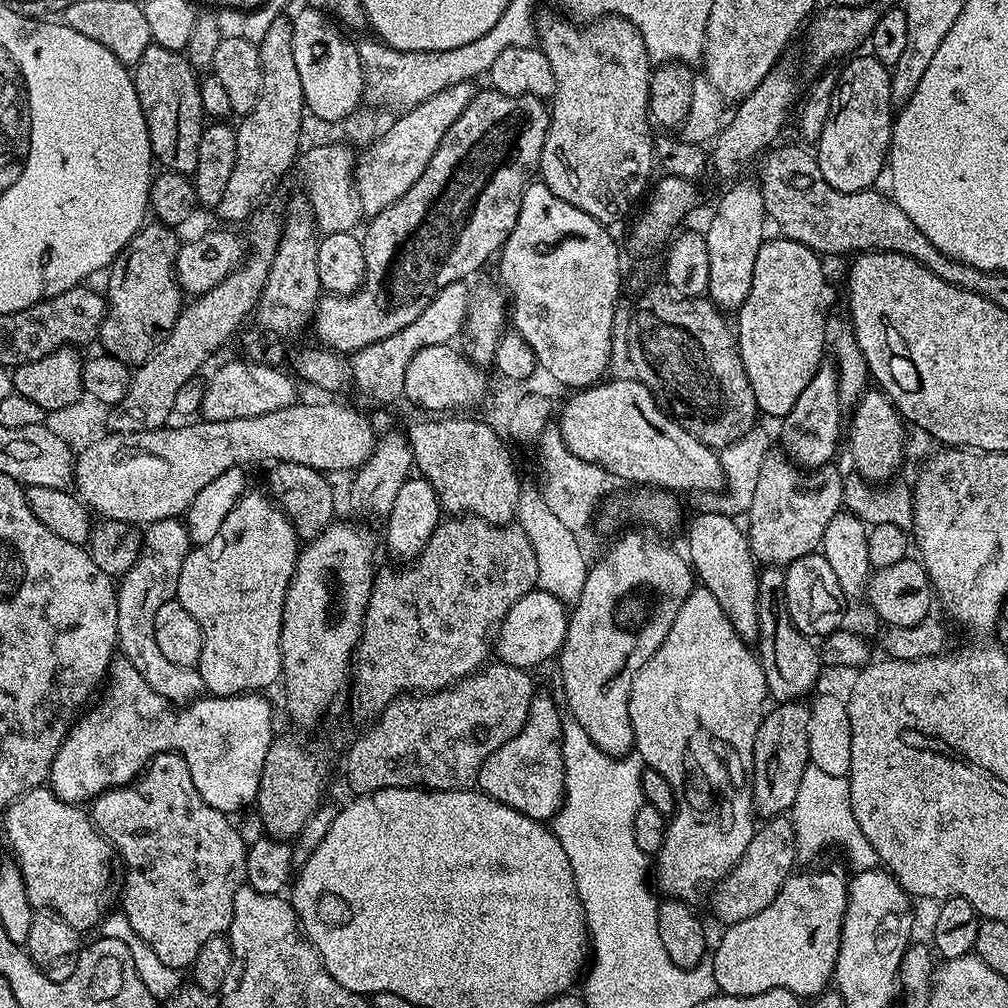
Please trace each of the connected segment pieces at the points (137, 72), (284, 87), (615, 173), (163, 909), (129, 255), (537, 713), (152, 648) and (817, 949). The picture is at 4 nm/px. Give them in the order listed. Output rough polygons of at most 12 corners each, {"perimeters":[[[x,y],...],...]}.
{"perimeters":[[[151,43],[134,65],[152,155],[195,172],[206,127],[187,55]],[[294,38],[258,44],[262,94],[235,125],[218,215],[244,220],[293,171],[306,117]],[[607,15],[538,20],[538,176],[608,226],[653,179],[653,69]],[[179,751],[91,801],[134,934],[184,970],[246,884]],[[145,223],[107,269],[98,344],[129,366],[180,317],[181,241]],[[533,695],[482,762],[479,791],[551,821],[564,801],[562,719]],[[183,519],[147,525],[119,577],[119,651],[162,698],[205,695],[154,638],[190,551]],[[789,876],[710,956],[723,995],[833,983],[849,881]]]}

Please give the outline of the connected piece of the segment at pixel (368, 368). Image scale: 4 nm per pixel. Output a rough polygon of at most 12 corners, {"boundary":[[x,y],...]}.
{"boundary":[[446,286],[398,334],[351,353],[350,380],[392,404],[418,350],[452,344],[470,303]]}

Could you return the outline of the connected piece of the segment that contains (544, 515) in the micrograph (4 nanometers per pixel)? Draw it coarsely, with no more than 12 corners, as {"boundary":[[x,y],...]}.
{"boundary":[[535,487],[521,489],[516,522],[530,539],[536,585],[568,606],[588,564],[577,533]]}

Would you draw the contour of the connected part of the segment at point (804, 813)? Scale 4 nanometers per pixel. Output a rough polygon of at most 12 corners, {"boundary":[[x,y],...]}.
{"boundary":[[809,764],[790,819],[796,855],[844,846],[855,869],[877,852],[854,821],[847,777]]}

